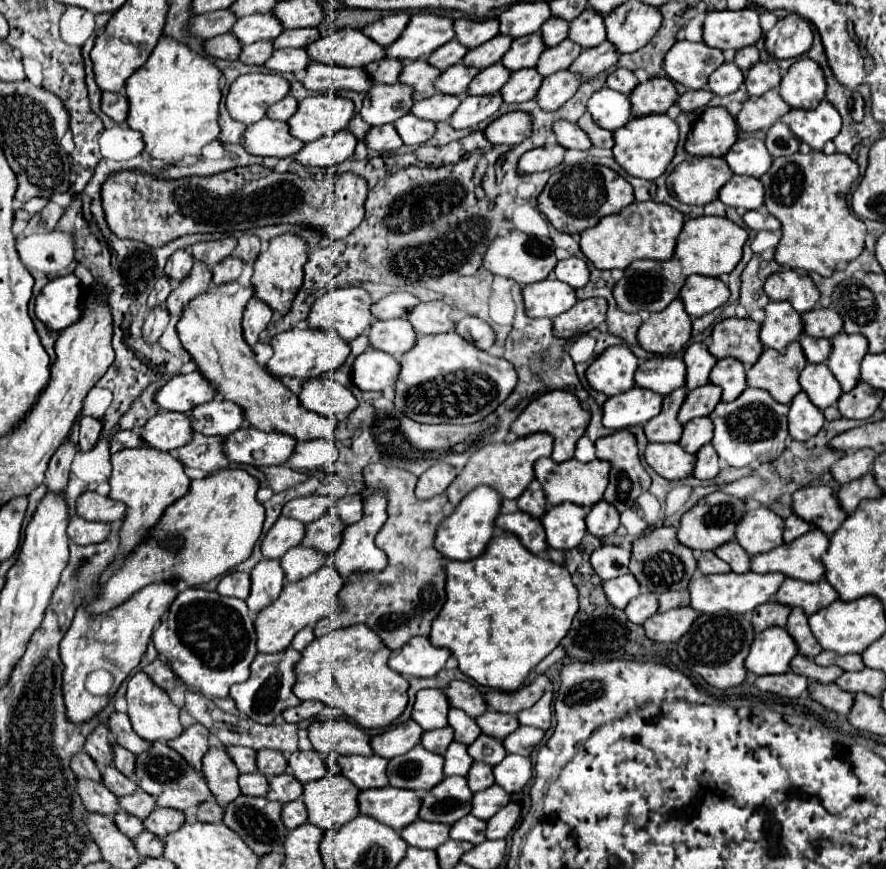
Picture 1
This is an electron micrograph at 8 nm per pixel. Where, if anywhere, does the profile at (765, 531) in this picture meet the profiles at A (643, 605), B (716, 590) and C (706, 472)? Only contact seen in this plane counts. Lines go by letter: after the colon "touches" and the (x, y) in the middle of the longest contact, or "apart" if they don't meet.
A: apart
B: apart
C: apart

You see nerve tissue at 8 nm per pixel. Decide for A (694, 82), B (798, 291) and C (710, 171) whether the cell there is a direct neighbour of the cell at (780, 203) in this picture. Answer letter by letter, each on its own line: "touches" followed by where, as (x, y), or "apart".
A: apart
B: touches (795, 270)
C: apart

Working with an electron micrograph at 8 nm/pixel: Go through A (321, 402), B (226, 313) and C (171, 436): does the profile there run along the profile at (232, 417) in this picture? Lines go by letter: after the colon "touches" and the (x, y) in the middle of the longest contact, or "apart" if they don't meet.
A: apart
B: touches (237, 406)
C: touches (190, 422)

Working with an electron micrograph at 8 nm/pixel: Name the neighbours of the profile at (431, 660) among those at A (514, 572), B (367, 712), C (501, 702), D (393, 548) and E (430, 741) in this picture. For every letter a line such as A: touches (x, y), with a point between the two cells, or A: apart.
A: touches (439, 646)
B: touches (393, 669)
C: apart
D: touches (409, 640)
E: apart

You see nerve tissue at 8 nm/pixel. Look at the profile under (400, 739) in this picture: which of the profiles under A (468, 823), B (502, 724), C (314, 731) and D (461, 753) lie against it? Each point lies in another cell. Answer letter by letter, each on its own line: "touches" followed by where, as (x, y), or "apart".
A: apart
B: apart
C: touches (371, 746)
D: apart

